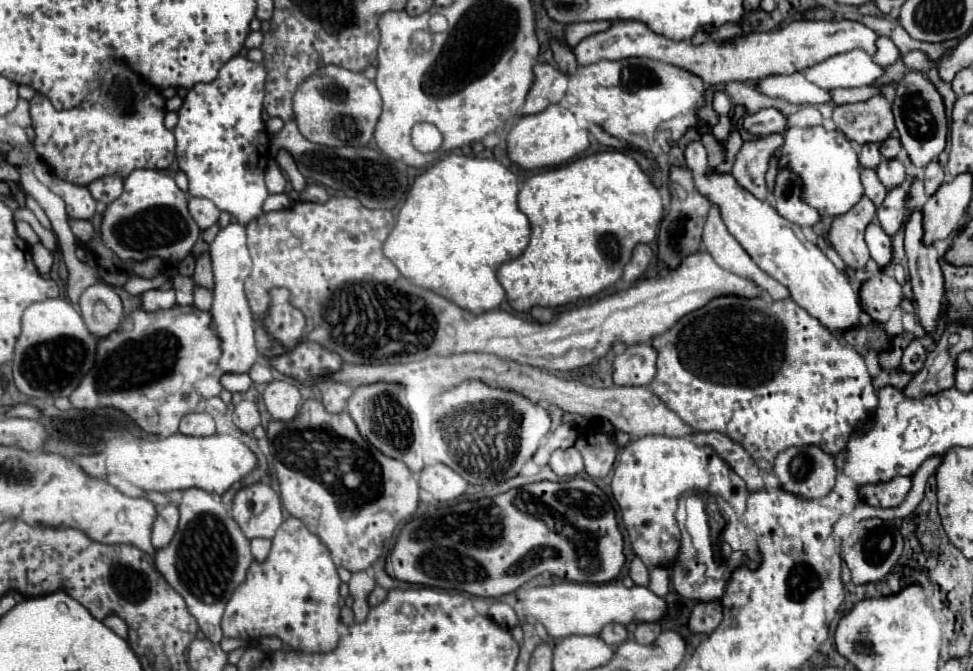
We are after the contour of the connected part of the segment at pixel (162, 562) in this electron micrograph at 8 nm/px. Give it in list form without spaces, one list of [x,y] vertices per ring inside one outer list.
[[[186,489],[180,503],[180,523],[170,545],[154,551],[156,569],[166,577],[186,601],[200,629],[212,643],[222,641],[220,619],[234,589],[246,581],[246,571],[254,561],[250,541],[238,523],[230,517],[230,509],[218,497],[204,489]]]

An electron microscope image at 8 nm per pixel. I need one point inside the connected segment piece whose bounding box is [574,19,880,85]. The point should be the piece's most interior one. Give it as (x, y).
(801, 44)

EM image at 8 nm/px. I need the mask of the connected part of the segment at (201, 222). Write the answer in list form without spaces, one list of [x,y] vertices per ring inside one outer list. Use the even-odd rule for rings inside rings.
[[[190,197],[190,215],[192,219],[198,223],[198,227],[204,231],[208,227],[212,227],[218,217],[220,217],[220,209],[210,201],[210,199],[200,199],[200,197]]]

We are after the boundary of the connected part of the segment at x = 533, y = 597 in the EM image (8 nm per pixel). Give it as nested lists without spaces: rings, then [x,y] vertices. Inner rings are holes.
[[[562,581],[554,585],[542,585],[532,587],[526,593],[524,599],[524,613],[526,617],[542,623],[552,639],[562,639],[568,635],[598,635],[604,625],[608,623],[648,623],[658,621],[662,615],[666,615],[666,603],[662,597],[654,595],[648,587],[634,585],[632,589],[626,589],[620,583],[602,583],[602,585],[590,585],[590,583],[574,583],[574,581]]]

